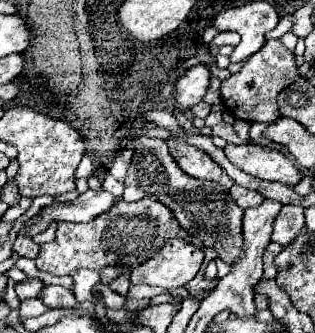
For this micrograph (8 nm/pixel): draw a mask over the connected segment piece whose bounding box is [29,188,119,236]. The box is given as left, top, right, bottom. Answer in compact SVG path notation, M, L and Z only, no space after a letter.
M101 188L101 190L87 190L85 194L77 196L71 202L53 202L51 206L43 208L41 218L37 218L37 222L31 226L29 236L43 232L51 220L57 220L57 222L63 222L63 220L65 222L91 222L93 218L97 218L105 210L113 208L113 202L117 202L117 200L119 200L117 196L113 196L105 188Z

